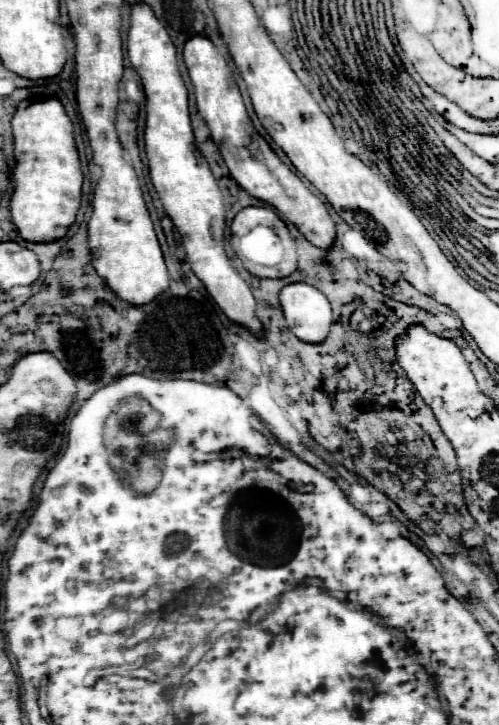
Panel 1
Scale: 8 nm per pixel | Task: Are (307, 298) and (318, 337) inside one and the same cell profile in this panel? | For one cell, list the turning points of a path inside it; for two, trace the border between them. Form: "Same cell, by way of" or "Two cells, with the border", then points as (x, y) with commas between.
Same cell, by way of (312, 318)

